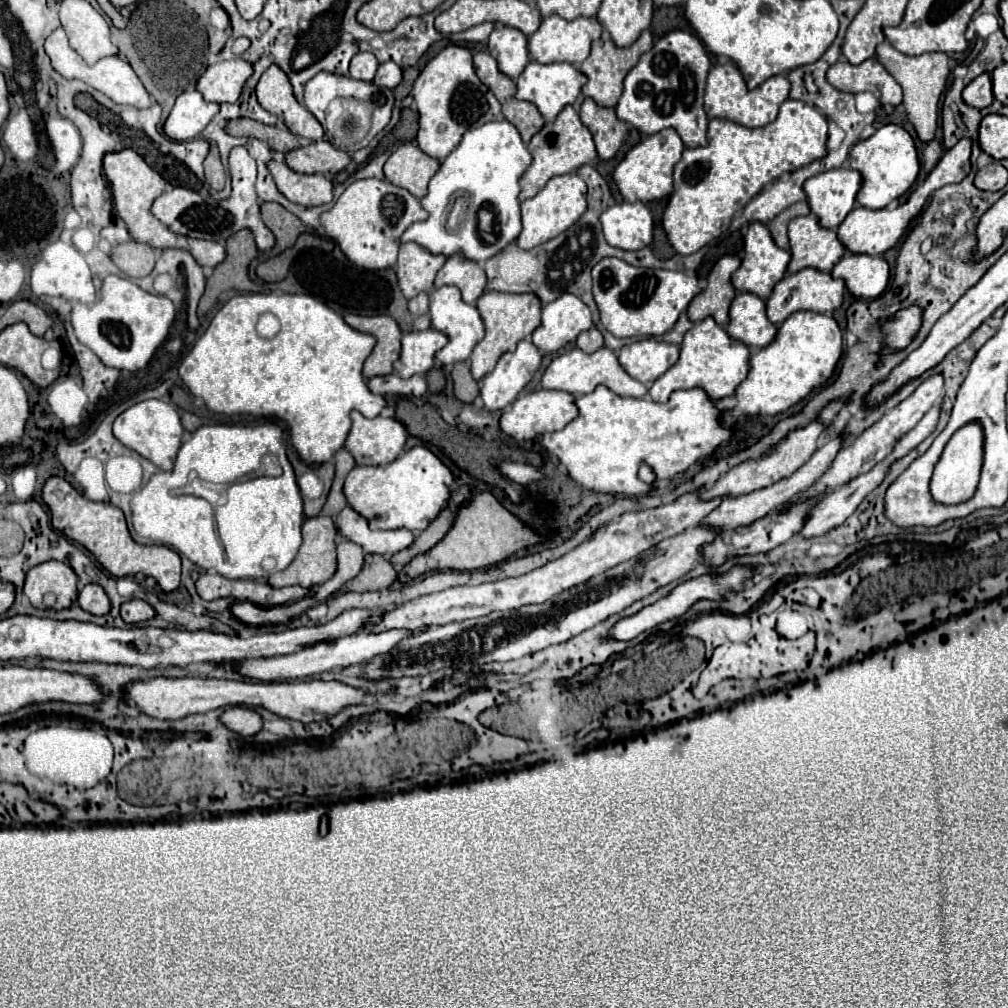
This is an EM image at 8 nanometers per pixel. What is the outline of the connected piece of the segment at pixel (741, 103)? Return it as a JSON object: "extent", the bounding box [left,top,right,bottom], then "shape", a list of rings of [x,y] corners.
{"extent":[705,62,791,128],"shape":[[[733,62],[719,64],[709,70],[707,90],[705,90],[705,112],[709,118],[727,118],[727,120],[731,120],[735,124],[743,124],[747,128],[761,128],[777,118],[779,106],[789,96],[789,88],[791,88],[789,80],[779,74],[779,76],[765,80],[755,90],[747,90],[743,76]]]}

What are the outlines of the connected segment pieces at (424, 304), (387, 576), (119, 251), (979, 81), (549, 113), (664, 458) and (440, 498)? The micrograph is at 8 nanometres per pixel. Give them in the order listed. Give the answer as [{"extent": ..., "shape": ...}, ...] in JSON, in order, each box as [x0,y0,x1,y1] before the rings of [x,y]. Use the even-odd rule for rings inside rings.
[{"extent":[409,292,429,316],"shape":[[[421,292],[419,296],[411,298],[409,300],[409,312],[411,316],[421,316],[421,314],[427,314],[429,312],[429,294],[427,292]]]},{"extent":[341,554,397,592],"shape":[[[367,554],[361,572],[353,580],[349,580],[341,588],[341,592],[383,590],[383,588],[389,588],[395,582],[395,578],[397,578],[397,572],[387,558],[383,558],[379,554]]]},{"extent":[111,240,155,278],"shape":[[[129,240],[111,248],[111,260],[127,276],[143,278],[151,274],[155,266],[155,250],[151,246]]]},{"extent":[963,74,993,108],"shape":[[[981,74],[965,86],[963,102],[973,108],[987,108],[993,102],[993,86],[989,74]]]},{"extent":[515,60,587,122],"shape":[[[533,60],[525,66],[521,76],[515,80],[515,84],[517,84],[517,98],[533,102],[537,106],[537,110],[541,112],[541,116],[545,118],[545,122],[555,122],[557,114],[567,104],[573,104],[577,100],[577,96],[581,94],[581,88],[583,88],[585,82],[587,82],[585,74],[581,74],[573,64],[567,64],[567,62],[539,64],[539,62],[533,62]]]},{"extent":[539,386,733,496],"shape":[[[597,386],[591,394],[583,394],[575,400],[575,406],[579,408],[579,416],[571,420],[563,430],[557,432],[545,432],[541,434],[539,444],[555,454],[559,462],[567,468],[569,476],[593,492],[605,492],[605,494],[625,494],[625,496],[643,496],[647,494],[649,486],[639,480],[637,470],[641,464],[651,466],[655,476],[659,480],[669,480],[677,472],[685,472],[691,464],[701,460],[703,456],[713,454],[715,448],[719,448],[723,442],[727,442],[733,432],[729,428],[723,428],[719,424],[721,412],[715,408],[715,404],[707,398],[703,390],[677,390],[671,394],[671,398],[665,404],[653,402],[649,398],[623,398],[611,392],[607,386]]]},{"extent":[343,446,451,532],"shape":[[[415,446],[387,466],[355,466],[343,486],[349,506],[361,514],[373,530],[407,528],[421,532],[437,518],[449,500],[451,470],[427,448]]]}]

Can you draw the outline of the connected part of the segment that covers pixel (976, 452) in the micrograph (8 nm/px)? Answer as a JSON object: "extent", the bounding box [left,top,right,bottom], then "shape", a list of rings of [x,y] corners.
{"extent":[931,422,983,504],"shape":[[[971,422],[969,426],[963,426],[961,430],[957,430],[957,434],[953,434],[953,438],[943,450],[941,460],[935,466],[931,478],[933,500],[941,504],[961,504],[969,500],[977,490],[981,462],[983,462],[983,434],[981,434],[981,426]]]}

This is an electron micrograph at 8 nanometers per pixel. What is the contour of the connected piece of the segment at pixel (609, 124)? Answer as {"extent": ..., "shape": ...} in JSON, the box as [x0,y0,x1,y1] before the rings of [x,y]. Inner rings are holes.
{"extent":[581,98,627,160],"shape":[[[585,98],[581,106],[581,120],[591,130],[597,154],[601,160],[609,160],[617,154],[627,136],[627,124],[621,122],[613,108],[601,108],[591,98]]]}

